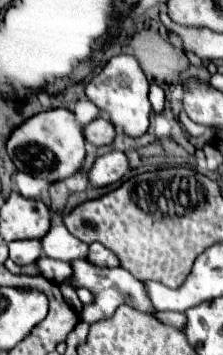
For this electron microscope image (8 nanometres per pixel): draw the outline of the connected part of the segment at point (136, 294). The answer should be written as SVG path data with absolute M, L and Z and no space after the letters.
M76 259L70 265L72 265L72 277L70 277L70 281L64 281L62 285L70 285L70 287L76 287L76 289L78 289L78 285L82 285L82 287L90 289L94 293L94 297L96 297L90 307L82 309L82 313L80 313L82 321L86 321L90 325L98 323L98 321L104 321L104 319L114 315L118 305L130 305L130 307L134 307L134 309L138 309L142 313L148 313L148 315L154 311L154 307L152 307L152 303L150 303L150 299L146 295L144 283L134 279L126 269L98 267L98 265L90 263L90 261L86 261L86 259Z

